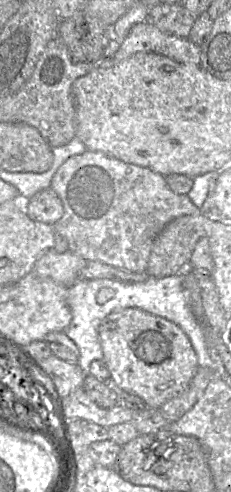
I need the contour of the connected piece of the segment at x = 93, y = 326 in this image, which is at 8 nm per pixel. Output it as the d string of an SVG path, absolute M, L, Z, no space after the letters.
M183 272L167 277L149 276L146 281L138 283L121 283L106 278L80 279L68 287L67 304L72 319L64 332L79 349L77 364L85 375L92 361L103 359L99 340L101 323L109 314L124 308L139 308L177 324L187 335L197 354L198 367L214 369L204 334L188 303L187 292L183 286Z

